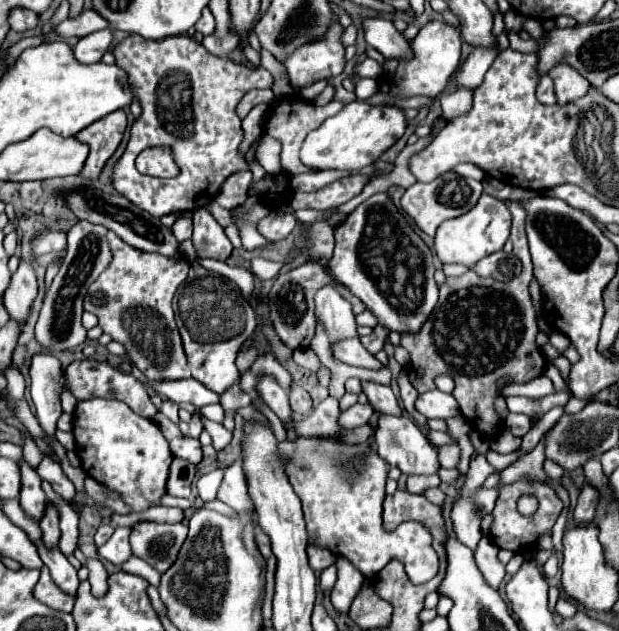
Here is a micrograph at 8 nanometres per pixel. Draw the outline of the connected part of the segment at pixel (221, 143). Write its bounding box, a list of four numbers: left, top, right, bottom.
[110,34,274,218]

